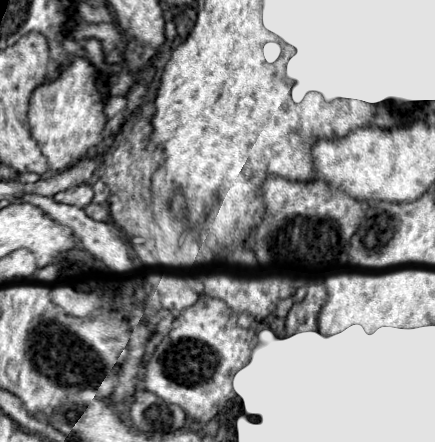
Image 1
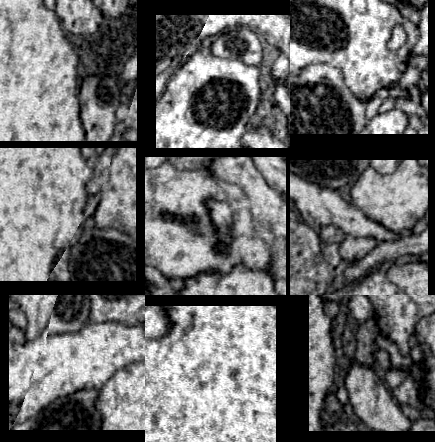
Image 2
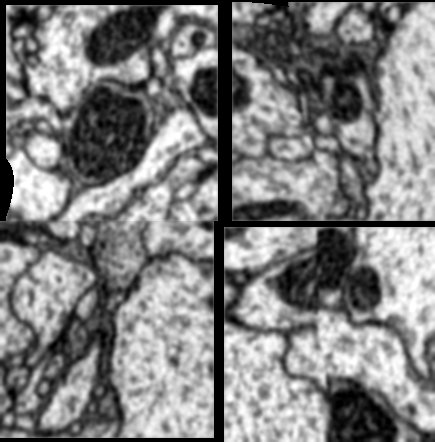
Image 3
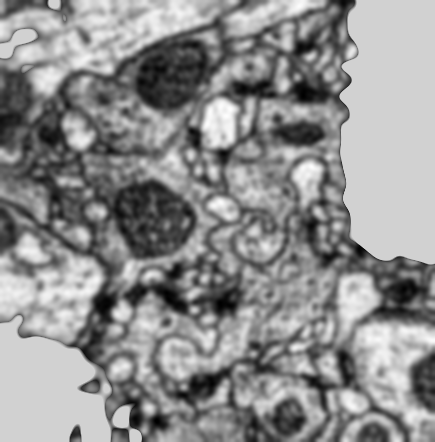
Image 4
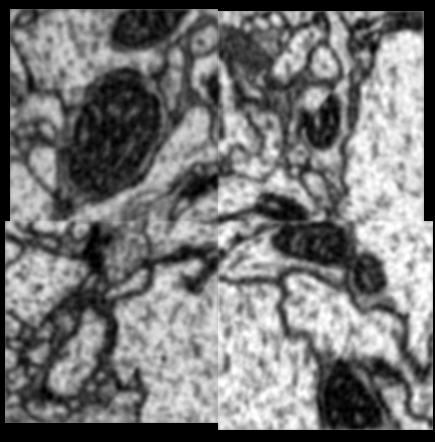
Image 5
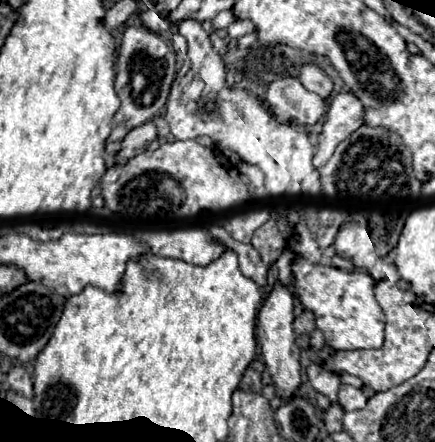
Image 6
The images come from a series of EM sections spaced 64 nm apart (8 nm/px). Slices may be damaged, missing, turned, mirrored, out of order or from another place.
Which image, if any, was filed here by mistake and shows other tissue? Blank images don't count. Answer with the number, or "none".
4

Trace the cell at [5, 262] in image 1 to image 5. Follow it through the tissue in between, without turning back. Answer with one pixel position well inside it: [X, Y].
[42, 159]

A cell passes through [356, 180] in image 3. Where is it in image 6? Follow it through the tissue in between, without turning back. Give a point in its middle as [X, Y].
[135, 143]

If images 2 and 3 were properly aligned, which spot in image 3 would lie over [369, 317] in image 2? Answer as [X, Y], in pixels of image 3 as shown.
[76, 319]

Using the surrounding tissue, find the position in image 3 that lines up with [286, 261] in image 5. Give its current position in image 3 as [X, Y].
[286, 311]

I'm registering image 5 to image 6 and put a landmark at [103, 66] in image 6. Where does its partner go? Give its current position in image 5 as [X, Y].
[365, 120]

